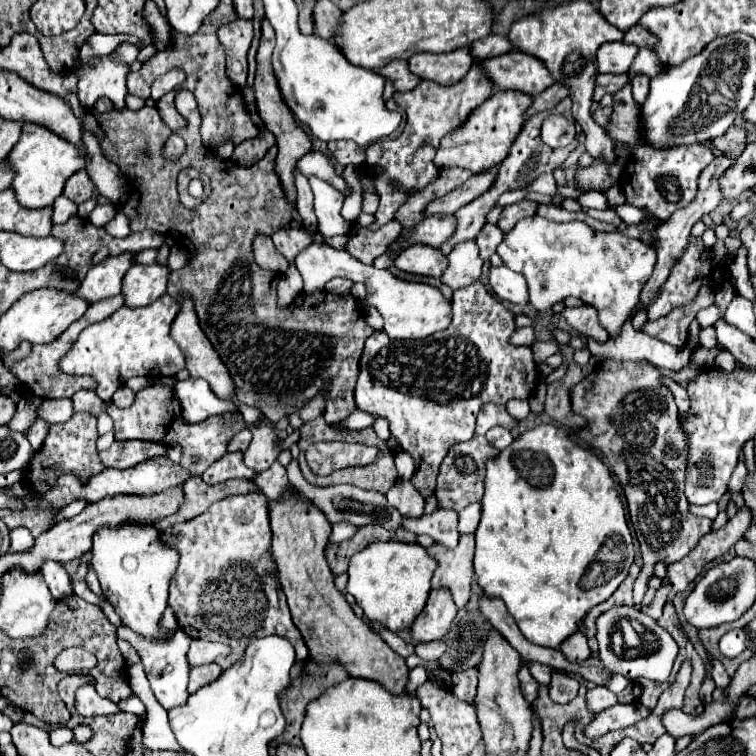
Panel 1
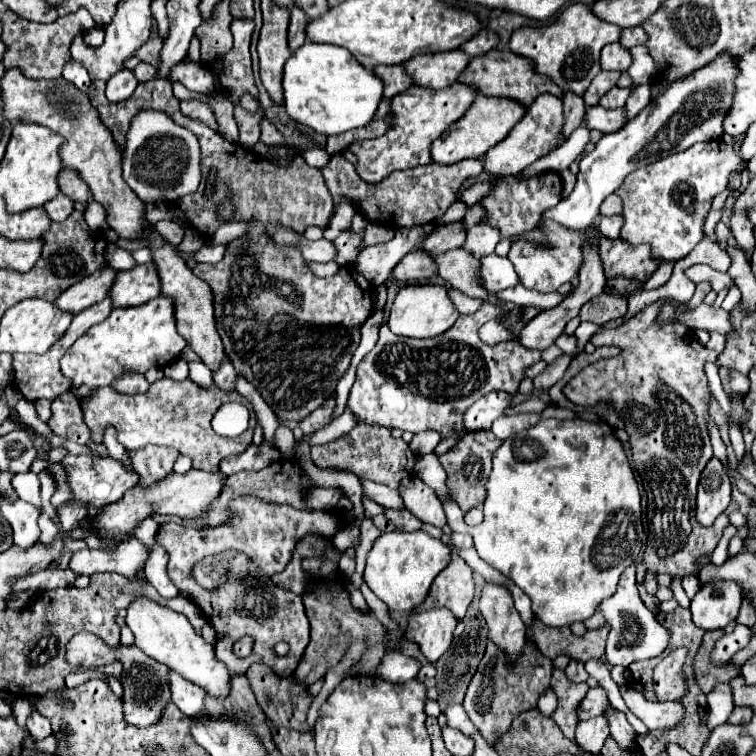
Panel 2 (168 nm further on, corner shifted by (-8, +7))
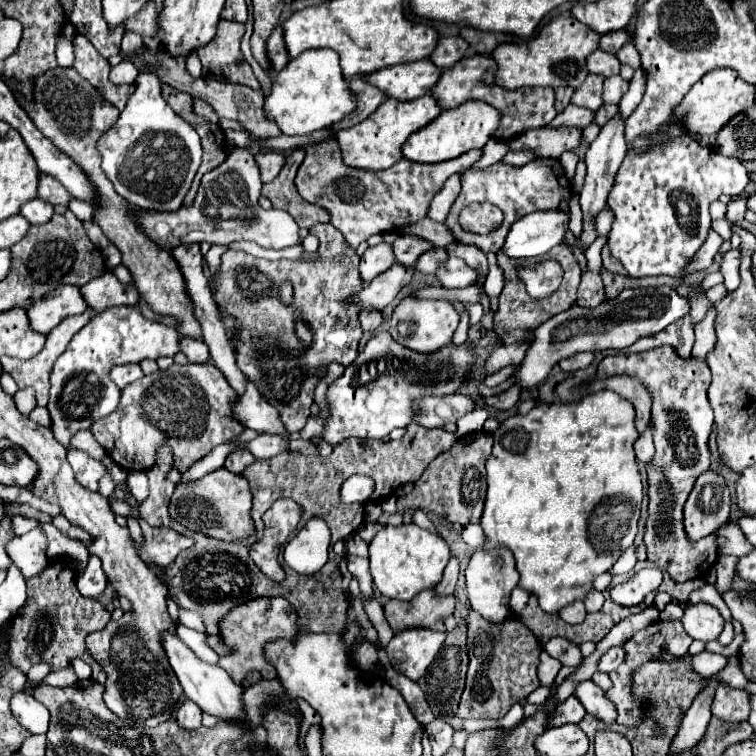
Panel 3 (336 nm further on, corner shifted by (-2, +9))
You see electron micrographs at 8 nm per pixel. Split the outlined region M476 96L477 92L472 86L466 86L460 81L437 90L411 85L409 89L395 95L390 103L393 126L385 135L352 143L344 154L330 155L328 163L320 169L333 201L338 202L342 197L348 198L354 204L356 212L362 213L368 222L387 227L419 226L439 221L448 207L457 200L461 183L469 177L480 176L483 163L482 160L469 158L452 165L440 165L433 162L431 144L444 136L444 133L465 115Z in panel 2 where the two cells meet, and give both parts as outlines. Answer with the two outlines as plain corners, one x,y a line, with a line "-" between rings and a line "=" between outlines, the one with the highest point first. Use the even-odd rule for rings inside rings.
460,81
437,90
411,85
409,89
392,98
390,103
392,128
376,139
352,143
344,156
353,164
359,178
369,183
379,183
392,171
433,163
432,142
444,136
444,133
465,115
476,96
477,92
472,86
466,86
=
337,154
330,155
328,163
320,171
334,202
338,202
342,197
348,198
354,204
356,212
362,213
368,222
395,228
439,221
448,207
457,200
461,183
469,177
480,176
483,163
482,160
475,158
463,159
452,165
433,162
424,166
392,171
379,183
369,183
359,178
357,170
344,154

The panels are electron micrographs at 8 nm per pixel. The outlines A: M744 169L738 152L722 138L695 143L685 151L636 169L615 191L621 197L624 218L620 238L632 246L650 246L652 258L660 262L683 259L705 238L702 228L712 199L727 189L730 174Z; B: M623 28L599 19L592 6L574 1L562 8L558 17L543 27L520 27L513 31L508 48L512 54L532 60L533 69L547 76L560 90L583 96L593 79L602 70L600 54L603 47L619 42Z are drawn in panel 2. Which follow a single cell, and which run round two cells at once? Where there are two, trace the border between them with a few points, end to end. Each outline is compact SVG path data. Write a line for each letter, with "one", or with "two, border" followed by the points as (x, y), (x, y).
A: one
B: one

